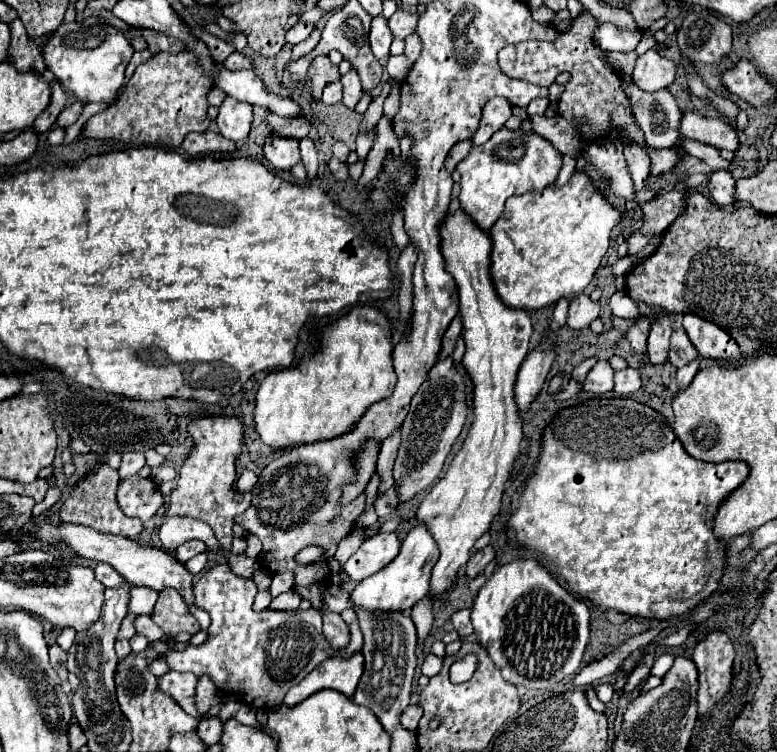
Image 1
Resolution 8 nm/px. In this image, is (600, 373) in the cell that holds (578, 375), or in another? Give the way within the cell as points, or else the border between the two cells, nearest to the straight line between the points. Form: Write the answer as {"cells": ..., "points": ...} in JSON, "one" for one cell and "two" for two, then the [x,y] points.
{"cells":"two","points":[[583,383],[585,382],[585,378],[587,378],[589,370],[591,370],[591,368],[595,366],[598,360]]}

